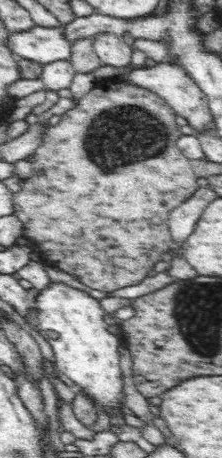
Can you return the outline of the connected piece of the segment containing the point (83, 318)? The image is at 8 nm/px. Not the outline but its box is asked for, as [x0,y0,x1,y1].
[34,281,127,418]

